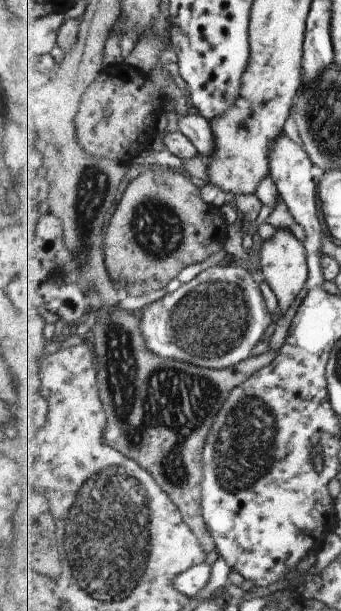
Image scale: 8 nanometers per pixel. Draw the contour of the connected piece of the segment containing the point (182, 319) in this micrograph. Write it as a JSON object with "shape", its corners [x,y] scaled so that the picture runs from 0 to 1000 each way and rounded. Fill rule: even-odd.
{"shape":[[[677,427],[613,437],[504,480],[487,480],[437,499],[413,520],[419,547],[449,576],[636,606],[704,597],[736,586],[801,527],[736,444],[718,432]]]}

